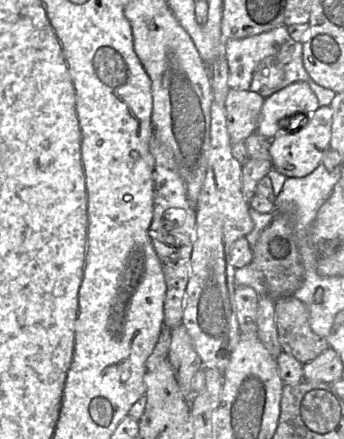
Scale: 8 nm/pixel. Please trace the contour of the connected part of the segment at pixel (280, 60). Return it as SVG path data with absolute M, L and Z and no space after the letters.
M285 25L256 36L226 40L225 56L230 89L256 92L266 99L292 83L310 81L303 65L303 43L293 40Z

